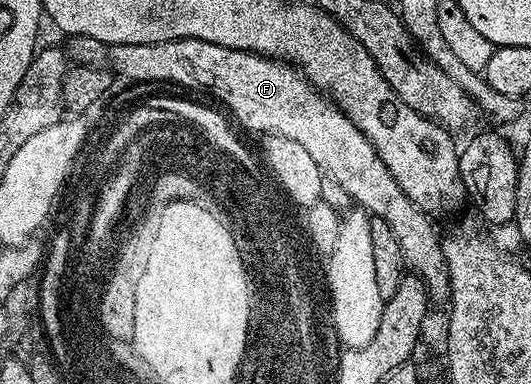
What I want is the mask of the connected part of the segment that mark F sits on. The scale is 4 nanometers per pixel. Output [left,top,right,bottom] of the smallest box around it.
[64,37,450,303]

